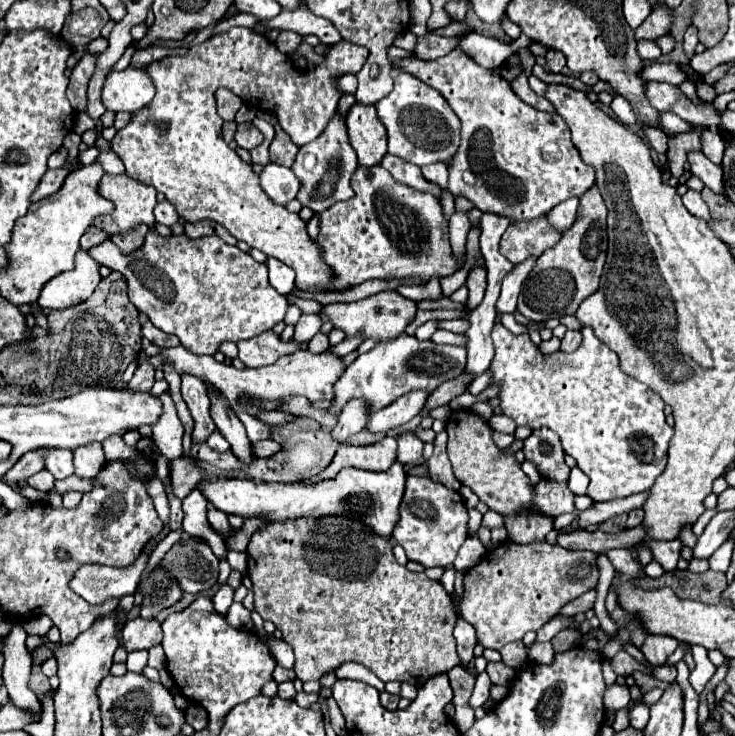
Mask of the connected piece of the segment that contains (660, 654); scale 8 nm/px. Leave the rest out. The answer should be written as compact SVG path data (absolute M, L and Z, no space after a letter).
M649 635L647 641L641 645L641 651L651 665L665 665L677 645L679 641L669 635Z

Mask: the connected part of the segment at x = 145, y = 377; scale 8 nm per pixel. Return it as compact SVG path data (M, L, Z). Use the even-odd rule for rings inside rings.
M141 357L141 367L135 371L133 379L127 383L127 391L139 391L139 393L151 391L153 383L155 383L153 373L155 373L155 369L151 365L143 363L143 357Z

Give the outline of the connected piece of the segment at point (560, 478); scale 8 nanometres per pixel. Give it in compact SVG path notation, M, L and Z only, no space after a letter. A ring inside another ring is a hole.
M545 427L535 429L523 441L523 453L527 461L535 463L543 479L557 483L565 483L569 479L569 467L565 463L565 451L561 447L561 439L551 429Z

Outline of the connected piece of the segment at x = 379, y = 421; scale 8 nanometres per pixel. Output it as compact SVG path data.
M411 391L411 395L405 395L403 399L391 403L391 407L385 407L383 411L371 415L367 429L371 433L387 433L391 429L405 425L407 421L411 421L415 415L421 413L425 399L427 395L423 395L423 391L415 391L415 393Z

